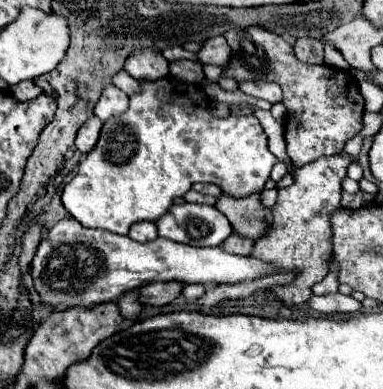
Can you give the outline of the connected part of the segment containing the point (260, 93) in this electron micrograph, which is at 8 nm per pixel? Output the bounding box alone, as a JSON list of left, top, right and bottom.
[238,82,282,104]

